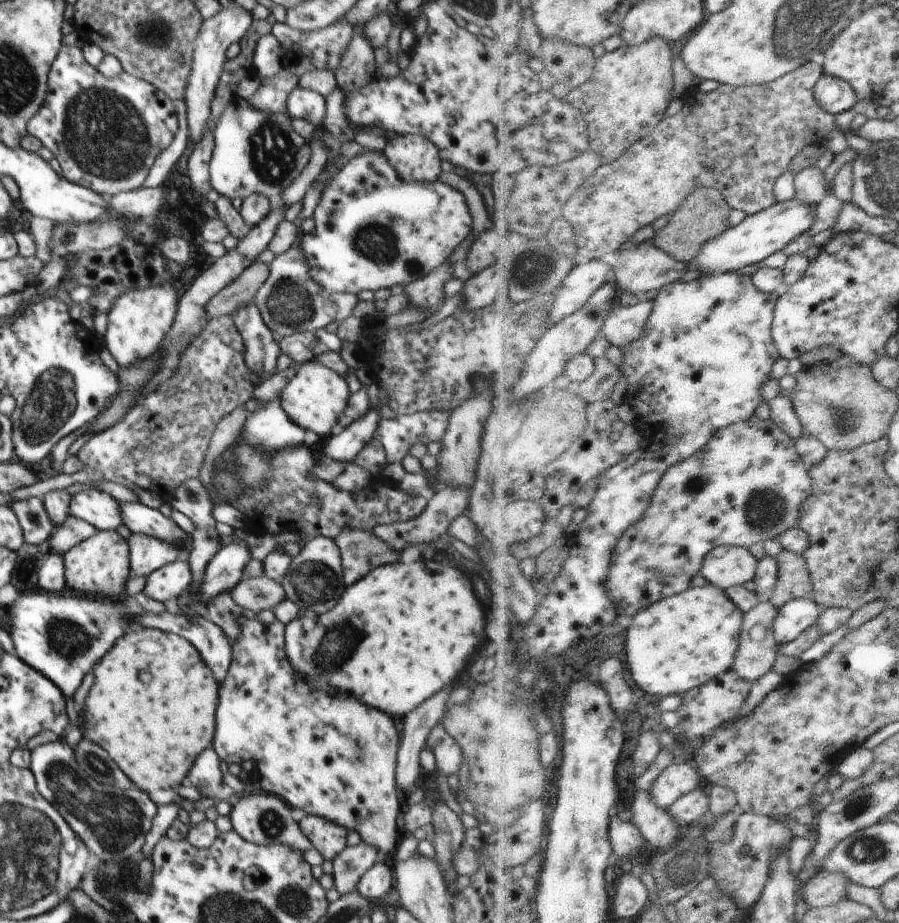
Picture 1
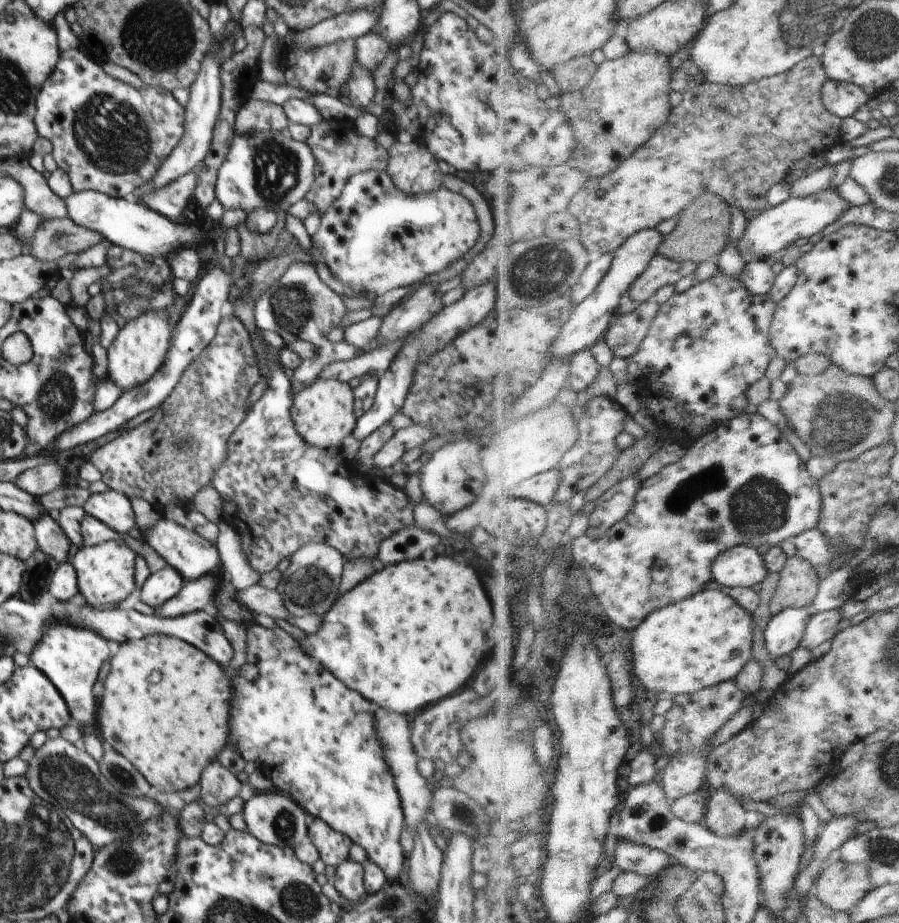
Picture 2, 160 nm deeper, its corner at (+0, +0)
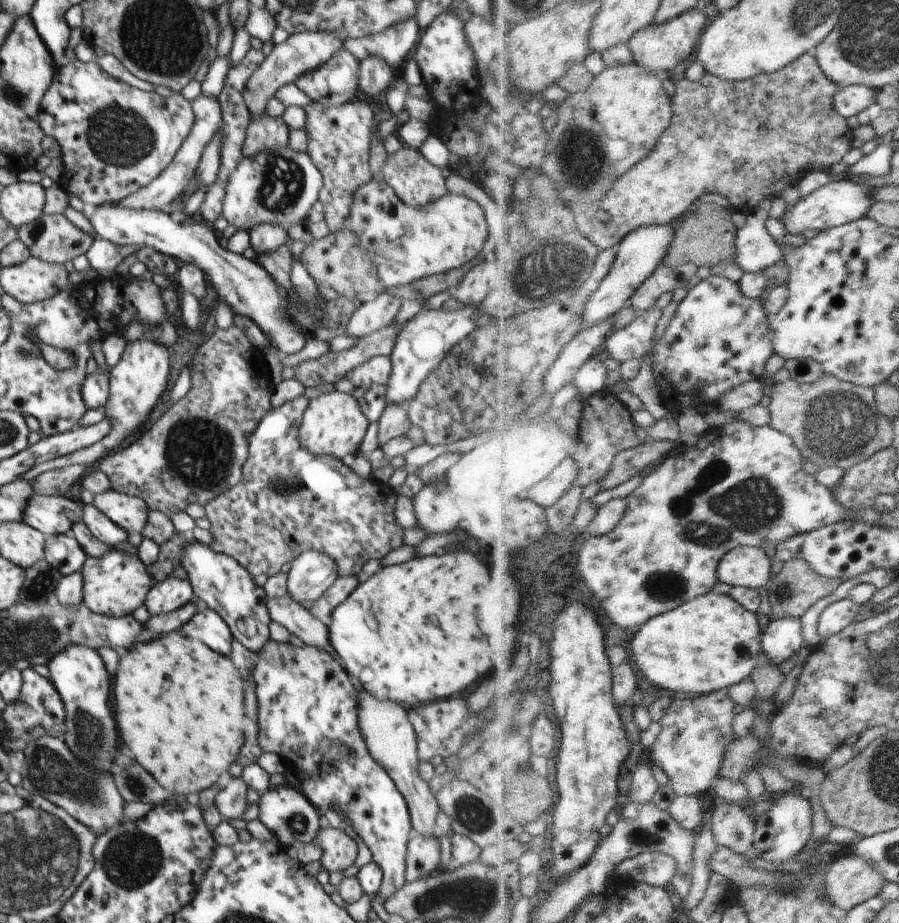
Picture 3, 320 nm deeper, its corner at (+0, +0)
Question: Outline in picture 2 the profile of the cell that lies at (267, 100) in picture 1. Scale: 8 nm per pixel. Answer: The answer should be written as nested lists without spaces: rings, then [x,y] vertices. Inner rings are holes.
[[[245,97],[235,120],[235,130],[238,135],[252,135],[256,131],[287,132],[289,123],[282,106]]]

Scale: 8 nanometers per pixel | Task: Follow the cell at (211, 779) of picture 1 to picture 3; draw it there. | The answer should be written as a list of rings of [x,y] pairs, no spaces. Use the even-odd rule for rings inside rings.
[[[228,776],[223,778],[221,784],[221,791],[215,798],[216,808],[220,811],[220,814],[224,819],[241,818],[241,815],[246,812],[246,808],[248,808],[249,804],[249,802],[246,800],[246,790],[248,790],[247,784],[240,777],[232,779]]]

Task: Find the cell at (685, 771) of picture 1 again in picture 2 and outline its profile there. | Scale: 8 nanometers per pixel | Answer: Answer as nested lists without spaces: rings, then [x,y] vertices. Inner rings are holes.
[[[737,678],[716,687],[674,698],[673,707],[665,714],[667,727],[659,735],[659,741],[666,747],[671,761],[663,774],[668,800],[673,805],[679,798],[694,794],[709,782],[709,761],[716,747],[707,746],[712,738],[742,710],[744,699],[748,697],[740,690]]]

